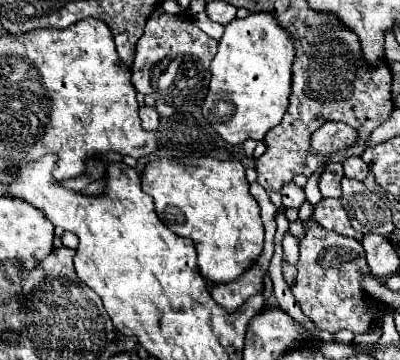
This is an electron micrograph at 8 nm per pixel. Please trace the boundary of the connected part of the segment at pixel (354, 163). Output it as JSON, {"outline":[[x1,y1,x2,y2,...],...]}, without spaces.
{"outline":[[353,156,353,158,347,158,343,162,343,170,345,170,345,176,347,178,353,178,353,180,361,180,363,182,365,176,367,176,367,172,369,172,369,166,361,158]]}

